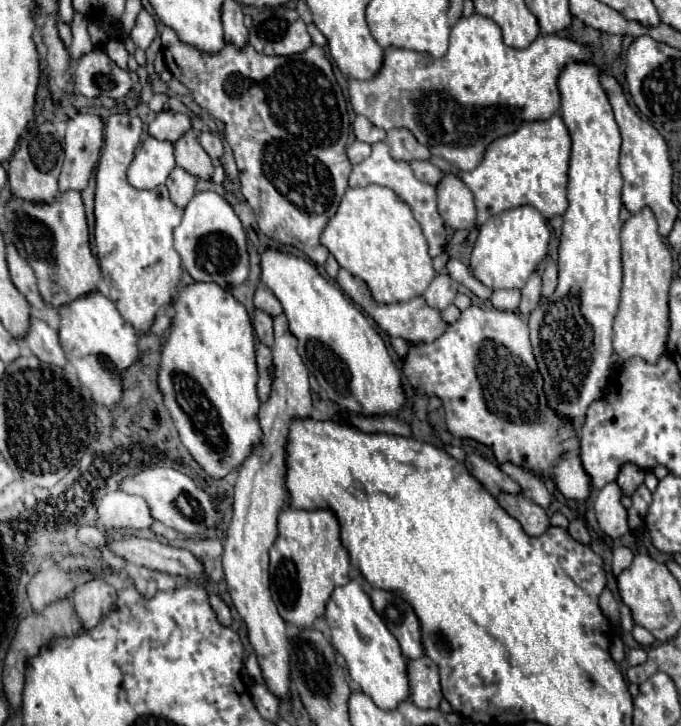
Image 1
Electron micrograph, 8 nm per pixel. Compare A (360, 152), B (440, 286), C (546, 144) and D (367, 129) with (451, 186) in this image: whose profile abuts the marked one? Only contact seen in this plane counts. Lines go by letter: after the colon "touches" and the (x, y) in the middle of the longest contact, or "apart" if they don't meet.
A: apart
B: apart
C: touches (472, 195)
D: apart

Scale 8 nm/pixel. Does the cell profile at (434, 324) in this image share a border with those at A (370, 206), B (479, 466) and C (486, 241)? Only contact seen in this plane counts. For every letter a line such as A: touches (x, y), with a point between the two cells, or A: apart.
A: touches (370, 290)
B: apart
C: apart

